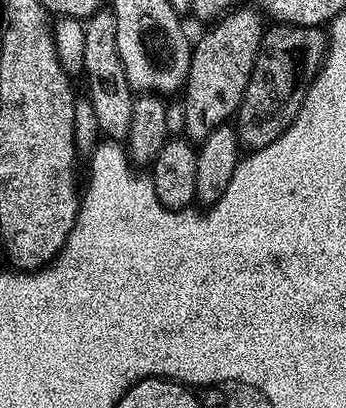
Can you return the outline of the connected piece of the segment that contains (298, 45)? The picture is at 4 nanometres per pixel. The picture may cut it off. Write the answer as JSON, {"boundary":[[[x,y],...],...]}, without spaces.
{"boundary":[[[273,25],[262,34],[261,48],[235,116],[237,141],[246,152],[271,145],[293,124],[313,78],[321,70],[326,50],[327,35],[321,27]]]}

